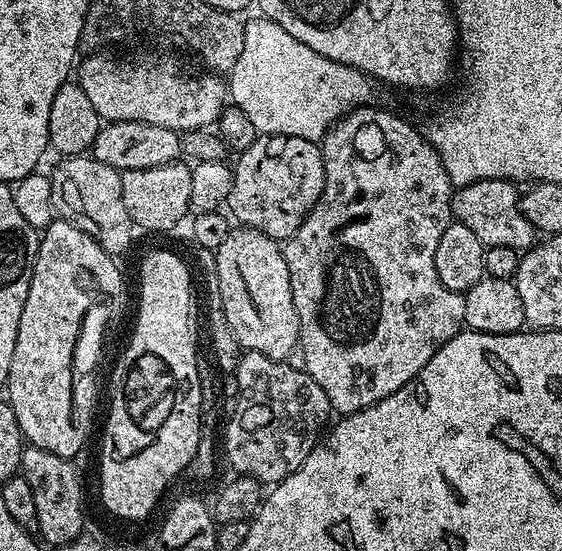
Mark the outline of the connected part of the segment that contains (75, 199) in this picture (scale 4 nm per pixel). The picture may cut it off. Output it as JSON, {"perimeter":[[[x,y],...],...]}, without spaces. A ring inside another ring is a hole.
{"perimeter":[[[90,154],[72,155],[58,160],[49,178],[53,185],[53,205],[58,218],[68,219],[77,229],[89,233],[105,253],[120,257],[131,247],[137,228],[125,209],[125,197],[121,197],[121,172],[97,161]]]}

